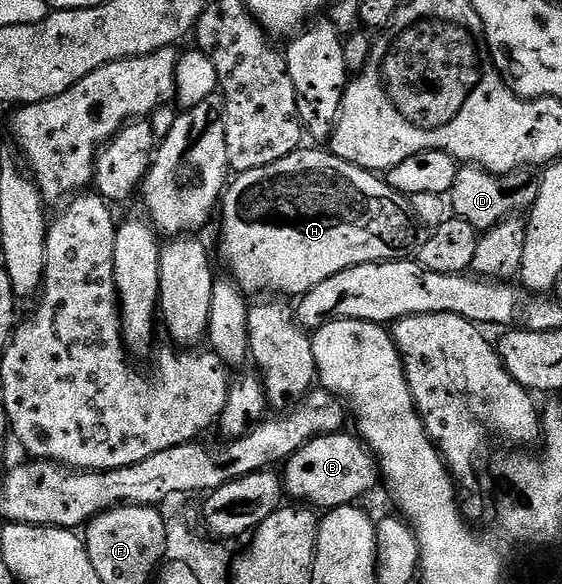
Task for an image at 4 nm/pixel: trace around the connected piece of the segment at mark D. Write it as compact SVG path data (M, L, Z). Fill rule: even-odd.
M465 165L458 170L455 185L447 196L448 206L456 218L467 221L477 232L490 231L507 218L528 212L539 197L540 174L532 167L520 167L505 175L492 175L481 167Z

